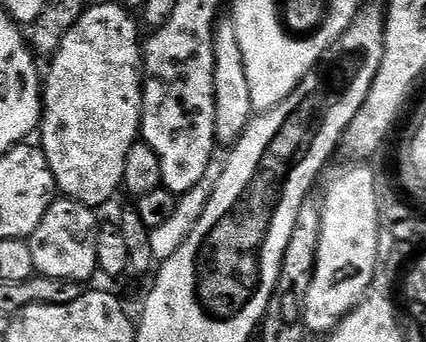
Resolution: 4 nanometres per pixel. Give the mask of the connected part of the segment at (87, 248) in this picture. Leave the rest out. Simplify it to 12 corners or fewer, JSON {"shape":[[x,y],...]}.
{"shape":[[60,197],[27,240],[47,279],[98,271],[93,208]]}

